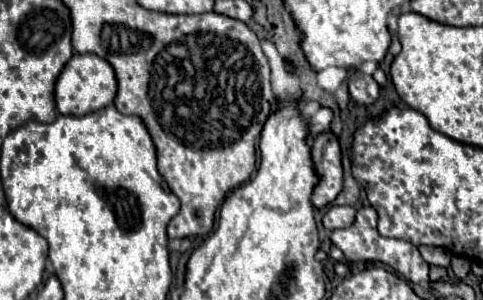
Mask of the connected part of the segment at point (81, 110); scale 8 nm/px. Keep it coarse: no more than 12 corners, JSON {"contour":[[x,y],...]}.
{"contour":[[74,54],[58,76],[56,108],[82,116],[112,104],[114,68]]}

